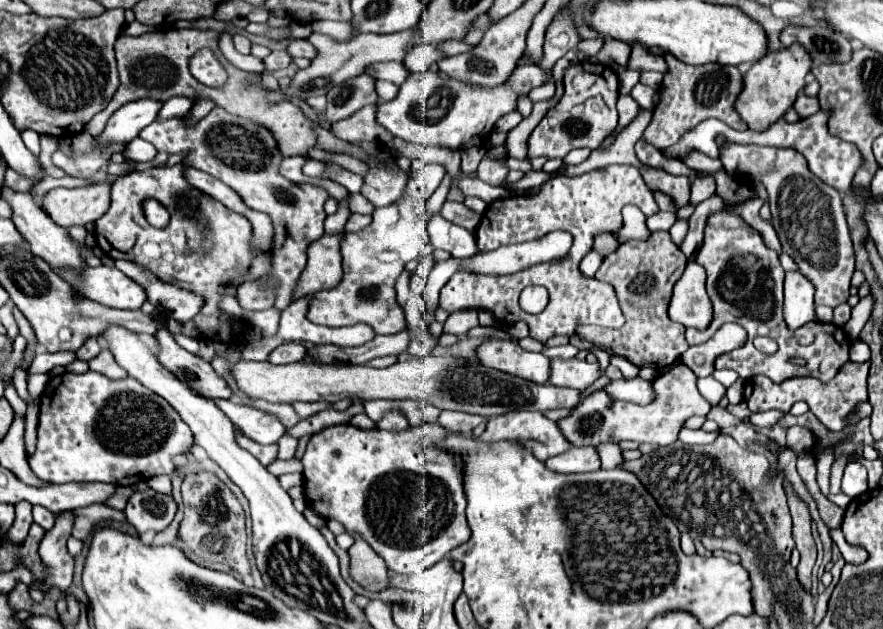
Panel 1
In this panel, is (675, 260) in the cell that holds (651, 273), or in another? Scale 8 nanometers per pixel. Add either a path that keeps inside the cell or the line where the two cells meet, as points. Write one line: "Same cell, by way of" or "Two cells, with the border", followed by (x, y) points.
Same cell, by way of (667, 259)

